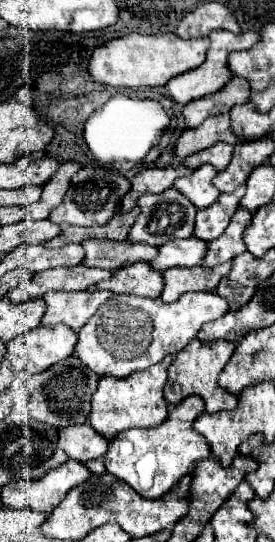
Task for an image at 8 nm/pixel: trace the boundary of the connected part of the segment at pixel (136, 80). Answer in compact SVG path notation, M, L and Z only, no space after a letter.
M129 34L121 38L113 38L107 44L93 50L91 56L91 78L111 86L111 88L161 88L171 78L193 70L205 62L205 54L211 42L207 36L185 40L181 36L159 34L159 36L139 36Z

